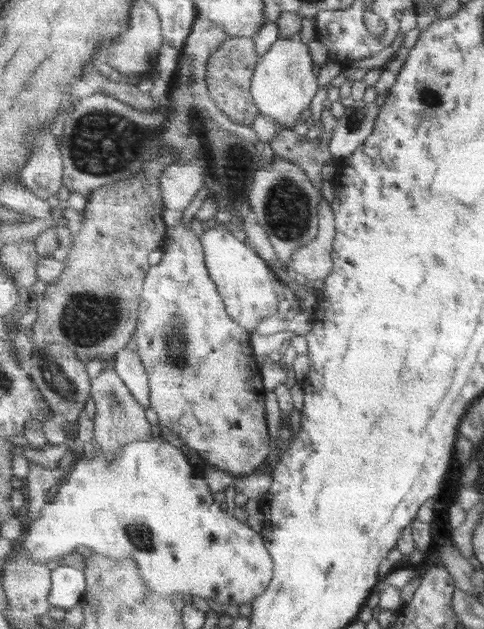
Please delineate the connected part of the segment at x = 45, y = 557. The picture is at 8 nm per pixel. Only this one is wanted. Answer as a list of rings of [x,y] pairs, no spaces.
[[[154,437],[151,441],[133,442],[131,445],[126,445],[120,453],[120,458],[112,464],[108,462],[105,454],[96,448],[96,458],[77,459],[73,463],[73,467],[63,480],[59,488],[59,493],[52,498],[43,510],[42,516],[31,523],[30,531],[20,540],[19,550],[27,552],[30,558],[33,558],[40,564],[48,564],[48,562],[61,561],[64,556],[68,556],[73,552],[77,552],[80,547],[91,548],[95,552],[116,560],[126,560],[127,558],[135,558],[140,567],[140,572],[146,578],[147,585],[151,587],[156,594],[170,597],[176,592],[180,594],[188,594],[191,596],[201,596],[206,600],[216,600],[222,605],[236,603],[238,606],[244,603],[254,604],[255,600],[262,596],[274,580],[276,572],[275,558],[272,556],[271,550],[267,547],[267,542],[264,540],[261,532],[256,532],[247,523],[237,520],[236,517],[230,516],[226,511],[222,510],[223,504],[218,504],[214,493],[210,490],[208,482],[200,476],[202,472],[198,472],[198,468],[190,462],[190,458],[182,452],[182,447],[174,446],[163,438]]]

